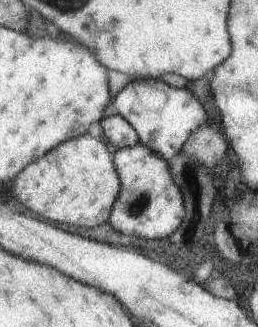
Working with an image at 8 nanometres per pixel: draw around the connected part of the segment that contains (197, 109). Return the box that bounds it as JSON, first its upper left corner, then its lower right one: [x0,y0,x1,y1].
[111,79,209,160]

